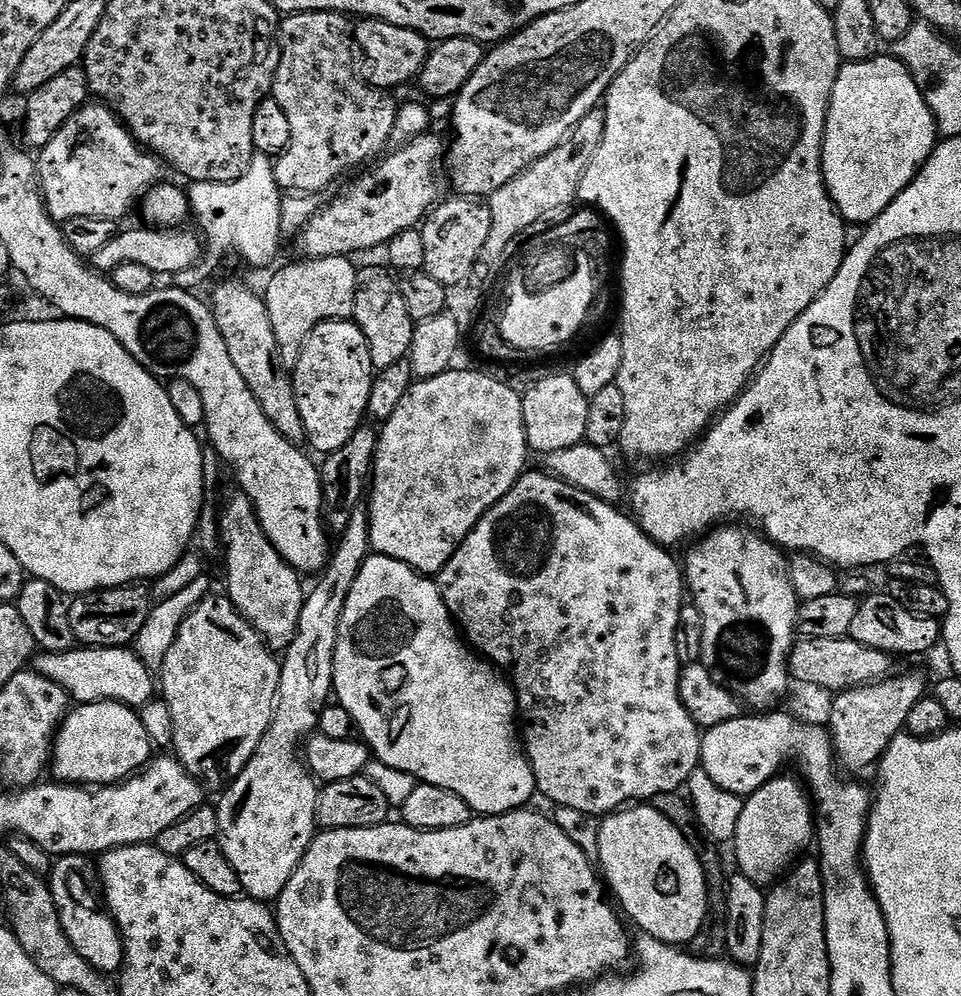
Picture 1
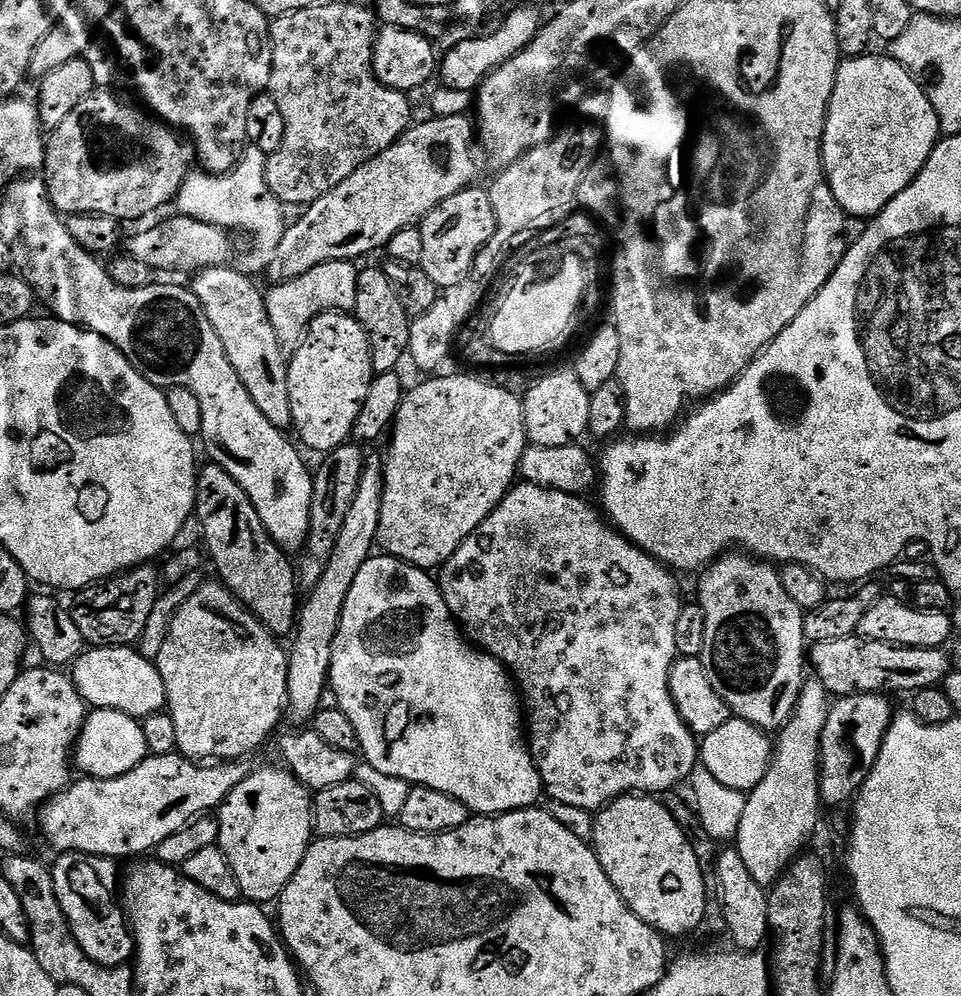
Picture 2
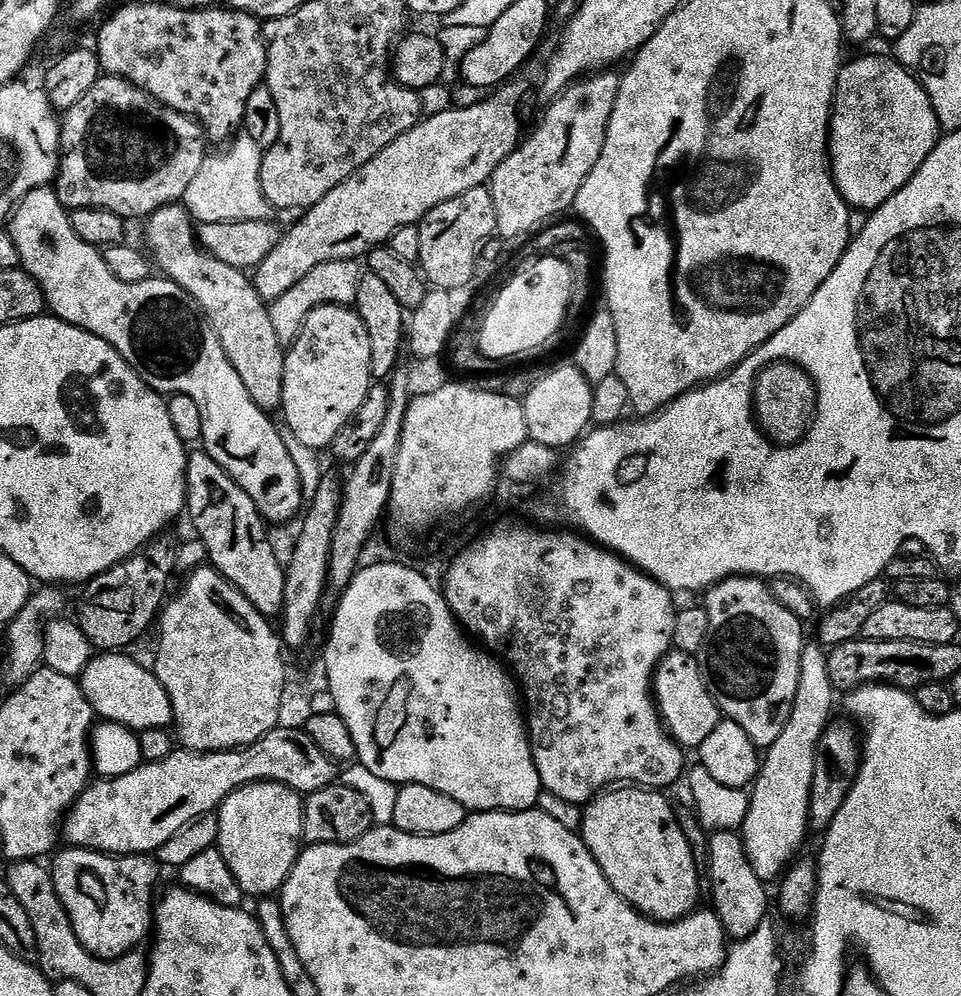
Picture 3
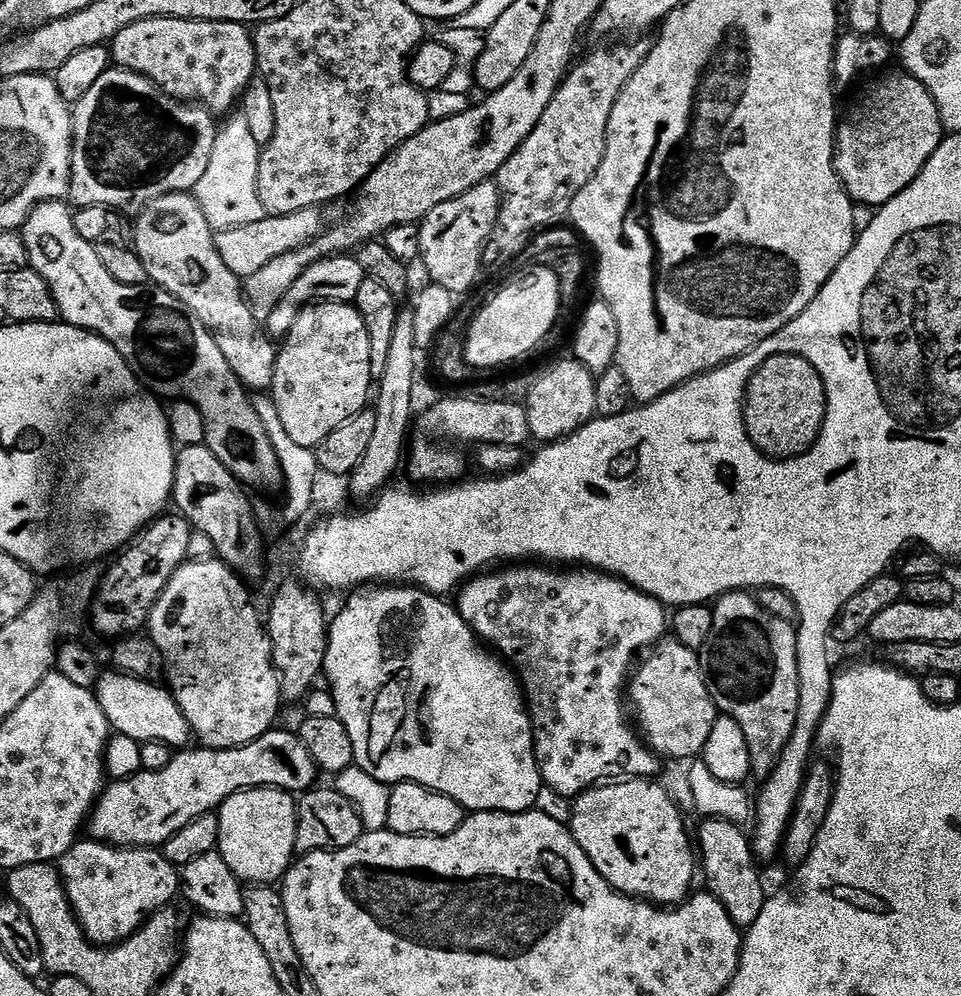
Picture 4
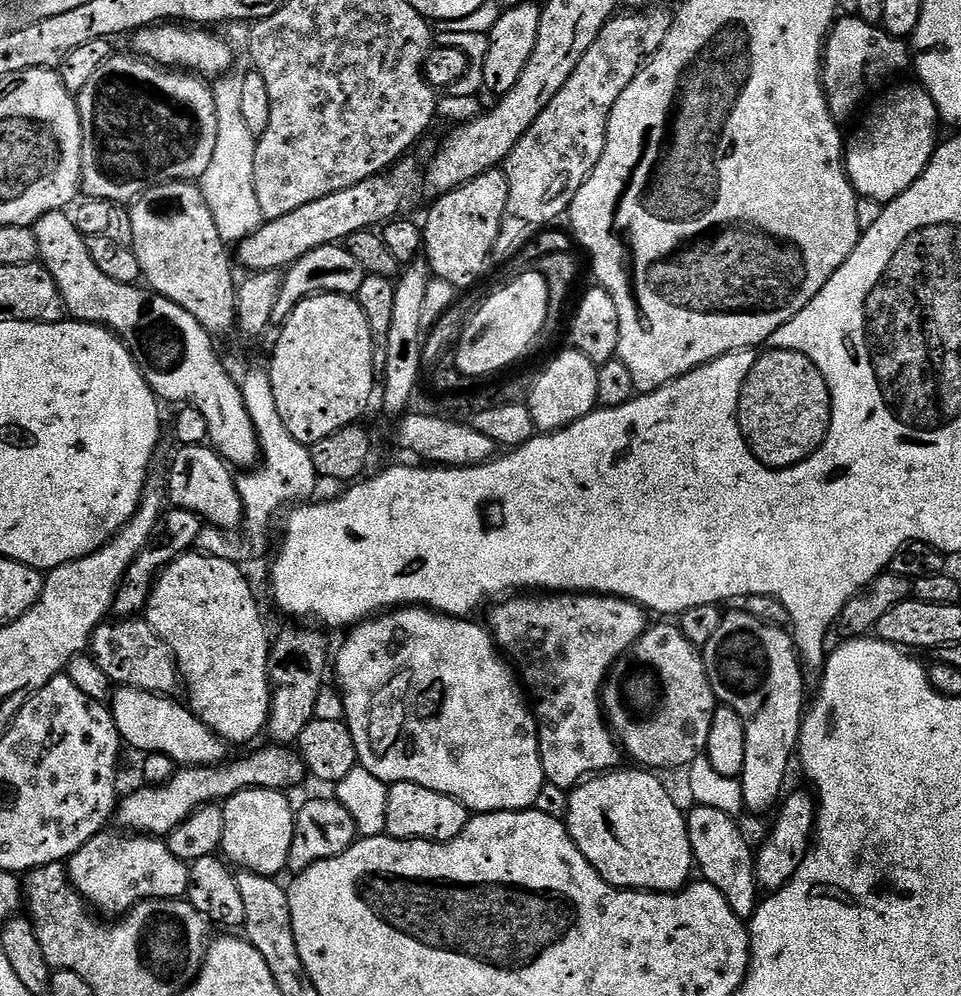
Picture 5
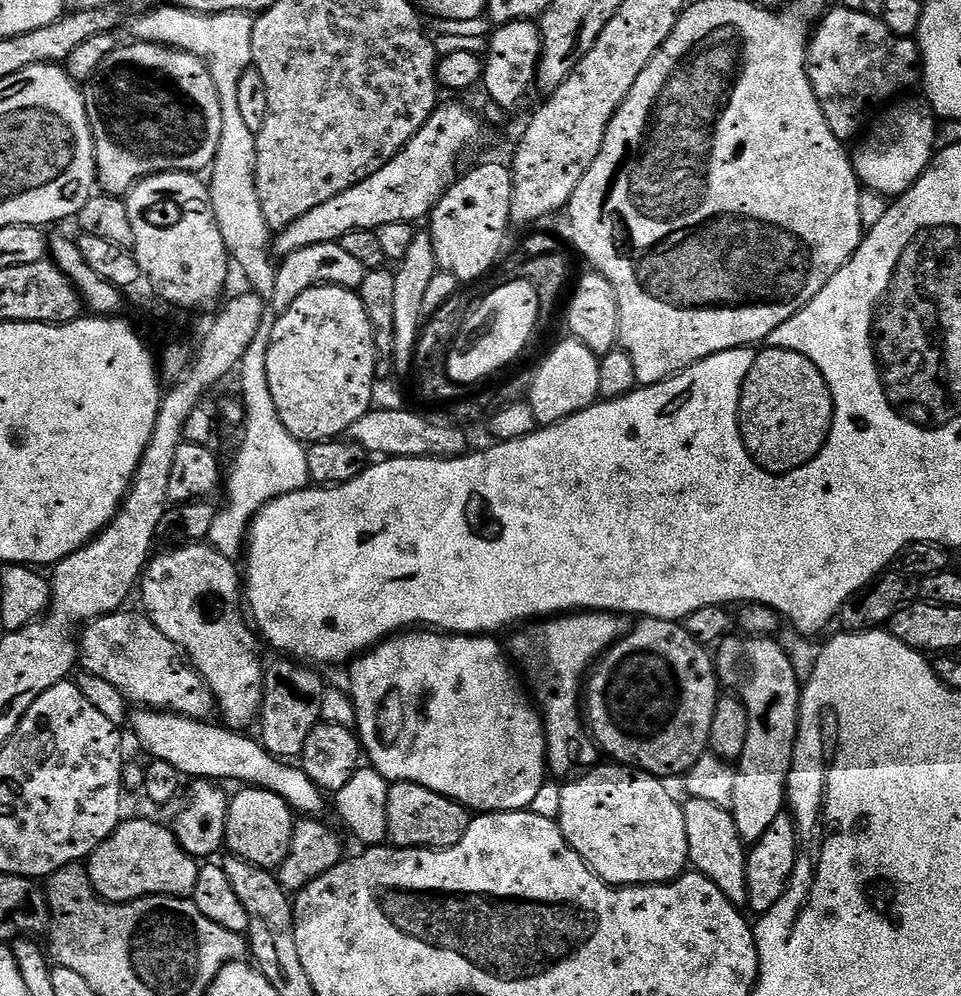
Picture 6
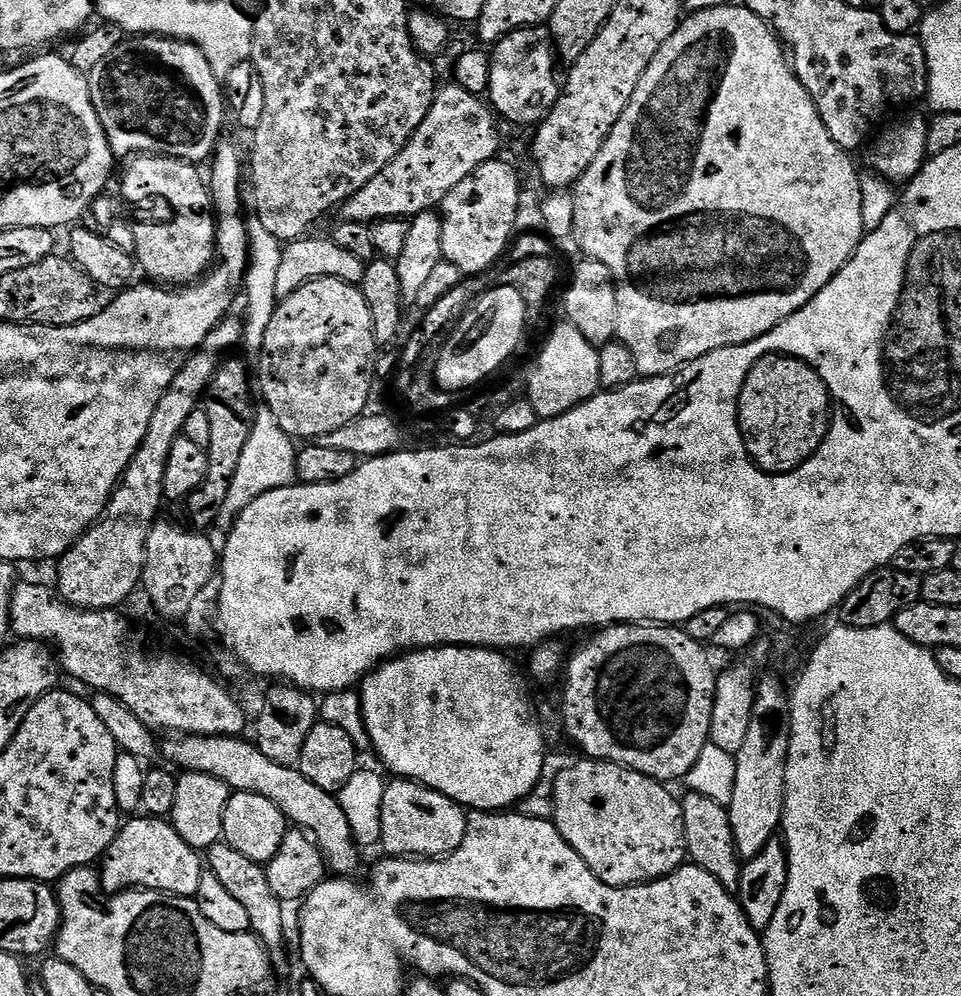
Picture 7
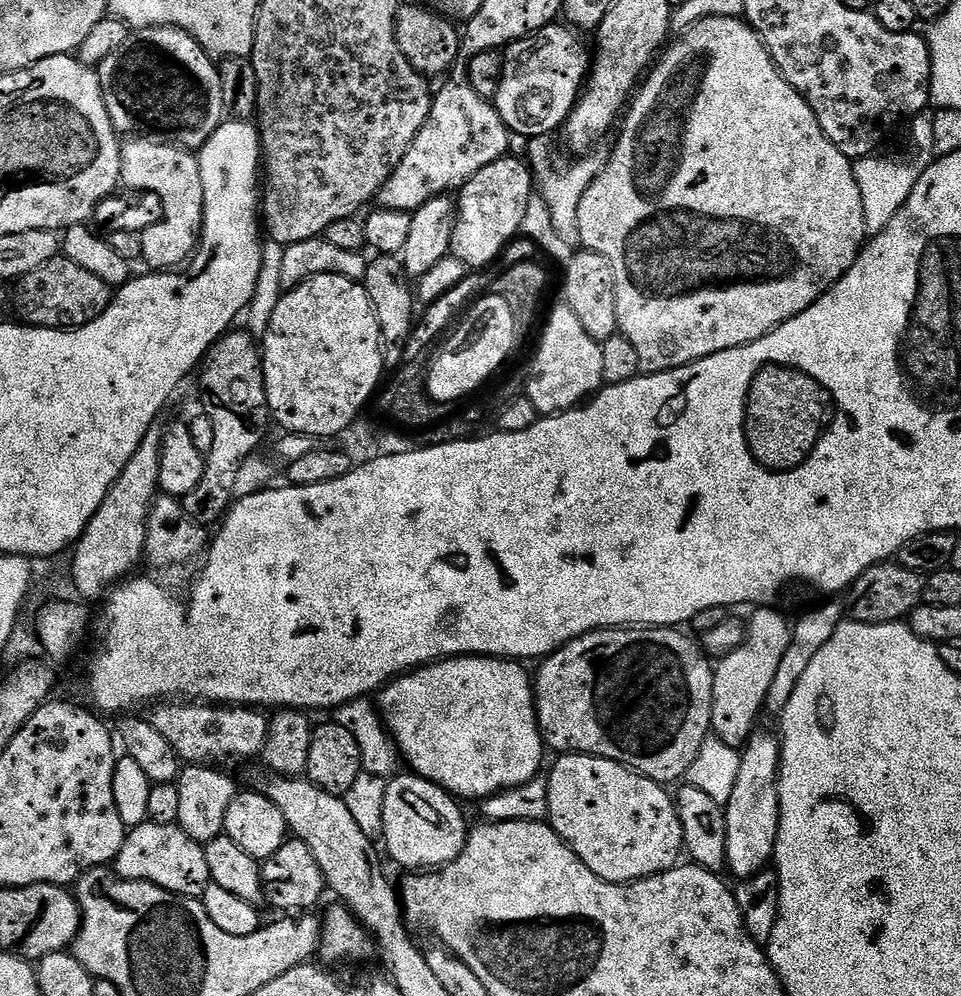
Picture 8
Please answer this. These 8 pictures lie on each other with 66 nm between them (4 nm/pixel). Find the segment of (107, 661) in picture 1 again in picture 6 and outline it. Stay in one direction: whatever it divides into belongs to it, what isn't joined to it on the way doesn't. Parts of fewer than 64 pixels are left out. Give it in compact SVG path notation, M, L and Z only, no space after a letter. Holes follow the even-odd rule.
M141 707L133 711L130 716L130 729L136 735L136 740L149 752L152 760L165 760L170 762L181 772L185 778L196 780L210 780L213 782L225 782L224 780L237 780L240 786L255 786L264 788L268 792L278 794L278 798L285 800L292 807L293 813L304 818L320 818L325 814L325 793L320 787L308 777L304 769L292 762L285 762L277 757L271 756L265 750L259 739L252 740L240 730L233 730L223 723L212 724L208 720L191 720L189 716L179 716L173 712L158 712L155 708Z

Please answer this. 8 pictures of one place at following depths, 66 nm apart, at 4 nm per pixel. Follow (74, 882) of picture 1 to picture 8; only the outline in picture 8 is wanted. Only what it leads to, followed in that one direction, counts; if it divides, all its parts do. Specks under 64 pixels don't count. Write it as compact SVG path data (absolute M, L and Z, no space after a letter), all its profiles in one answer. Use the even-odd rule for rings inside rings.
M145 822L138 827L131 829L125 835L122 842L122 850L118 850L114 861L114 871L117 876L121 876L123 880L149 880L152 884L162 886L166 890L170 890L179 896L190 896L193 898L203 897L206 886L213 883L210 867L206 862L206 854L204 853L205 845L194 842L194 838L190 838L184 833L179 824L154 824Z

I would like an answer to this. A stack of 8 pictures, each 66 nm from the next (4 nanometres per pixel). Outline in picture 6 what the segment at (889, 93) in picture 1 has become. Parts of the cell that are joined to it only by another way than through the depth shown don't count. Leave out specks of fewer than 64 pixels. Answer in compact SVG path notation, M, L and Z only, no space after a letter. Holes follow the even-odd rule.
M923 99L903 100L893 103L884 110L889 112L879 113L881 116L873 122L872 129L870 124L862 139L855 145L856 152L854 148L851 153L852 165L861 185L867 191L877 192L879 196L885 198L895 198L910 190L910 186L918 182L920 175L932 163L938 148L938 143L936 144L938 117L932 107Z

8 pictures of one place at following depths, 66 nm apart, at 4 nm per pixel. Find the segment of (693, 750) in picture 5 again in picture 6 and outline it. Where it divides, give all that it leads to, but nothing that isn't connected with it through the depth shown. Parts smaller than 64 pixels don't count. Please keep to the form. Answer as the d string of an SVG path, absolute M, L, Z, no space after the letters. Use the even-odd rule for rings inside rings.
M644 618L637 624L637 628L627 629L591 669L582 689L582 715L597 749L603 755L605 752L609 761L635 765L641 772L661 778L683 777L709 751L710 725L722 695L714 656L686 634L683 623Z

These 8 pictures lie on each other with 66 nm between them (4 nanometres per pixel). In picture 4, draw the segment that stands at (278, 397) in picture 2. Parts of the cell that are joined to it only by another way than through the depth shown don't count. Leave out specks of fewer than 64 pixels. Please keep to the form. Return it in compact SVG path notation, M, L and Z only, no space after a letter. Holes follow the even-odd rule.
M171 192L154 202L150 202L142 209L134 220L134 247L138 258L142 258L142 266L146 266L149 281L157 288L165 288L196 315L212 332L218 342L222 354L226 354L226 362L230 362L230 370L234 370L236 379L245 389L271 389L276 374L277 345L262 327L261 321L256 320L248 298L244 295L244 285L241 277L226 266L222 254L218 252L214 229L200 209L200 204L192 192Z

